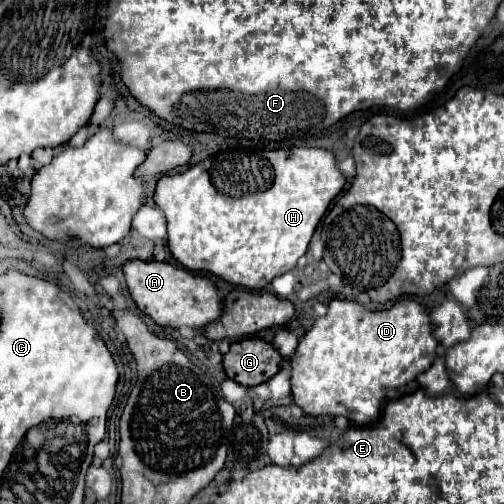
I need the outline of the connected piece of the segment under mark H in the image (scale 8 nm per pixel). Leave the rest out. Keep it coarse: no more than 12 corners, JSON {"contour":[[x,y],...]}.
{"contour":[[330,150],[206,158],[154,202],[184,268],[262,290],[344,188]]}

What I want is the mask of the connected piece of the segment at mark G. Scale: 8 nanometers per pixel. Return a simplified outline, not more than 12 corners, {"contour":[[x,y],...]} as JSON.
{"contour":[[242,338],[222,356],[224,372],[258,386],[278,372],[280,354]]}

